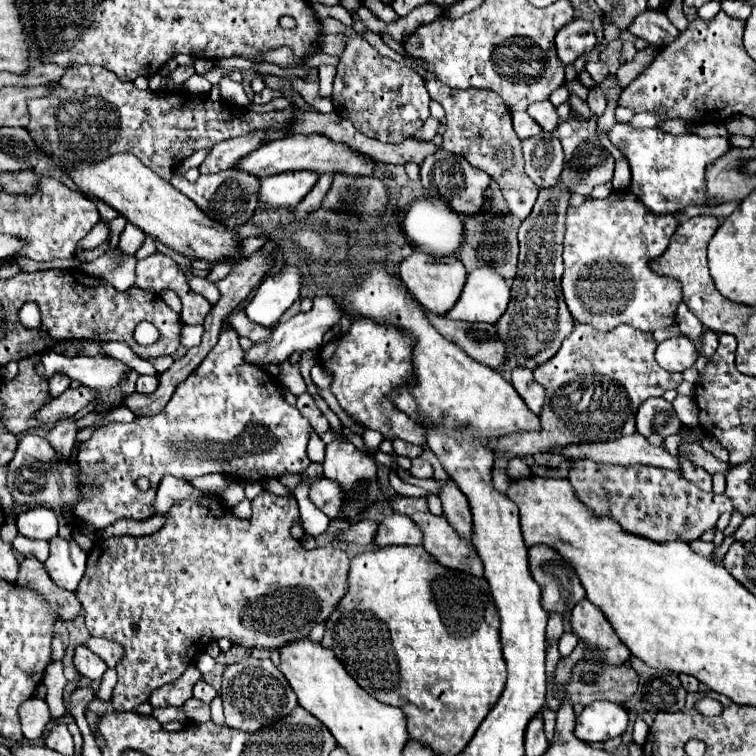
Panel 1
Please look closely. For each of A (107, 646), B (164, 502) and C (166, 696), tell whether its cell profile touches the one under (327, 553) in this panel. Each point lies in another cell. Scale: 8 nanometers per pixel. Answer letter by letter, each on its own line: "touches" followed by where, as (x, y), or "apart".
A: touches (115, 642)
B: touches (179, 501)
C: touches (167, 683)

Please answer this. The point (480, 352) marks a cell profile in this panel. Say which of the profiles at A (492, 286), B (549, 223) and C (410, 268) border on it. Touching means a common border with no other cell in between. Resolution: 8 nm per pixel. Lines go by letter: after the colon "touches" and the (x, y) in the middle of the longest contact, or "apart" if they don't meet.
A: touches (468, 321)
B: touches (501, 340)
C: touches (435, 313)

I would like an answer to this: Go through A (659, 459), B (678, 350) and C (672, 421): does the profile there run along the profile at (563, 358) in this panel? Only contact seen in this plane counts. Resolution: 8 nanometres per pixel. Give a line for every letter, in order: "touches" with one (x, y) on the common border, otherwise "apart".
A: touches (595, 442)
B: touches (661, 365)
C: touches (639, 407)

